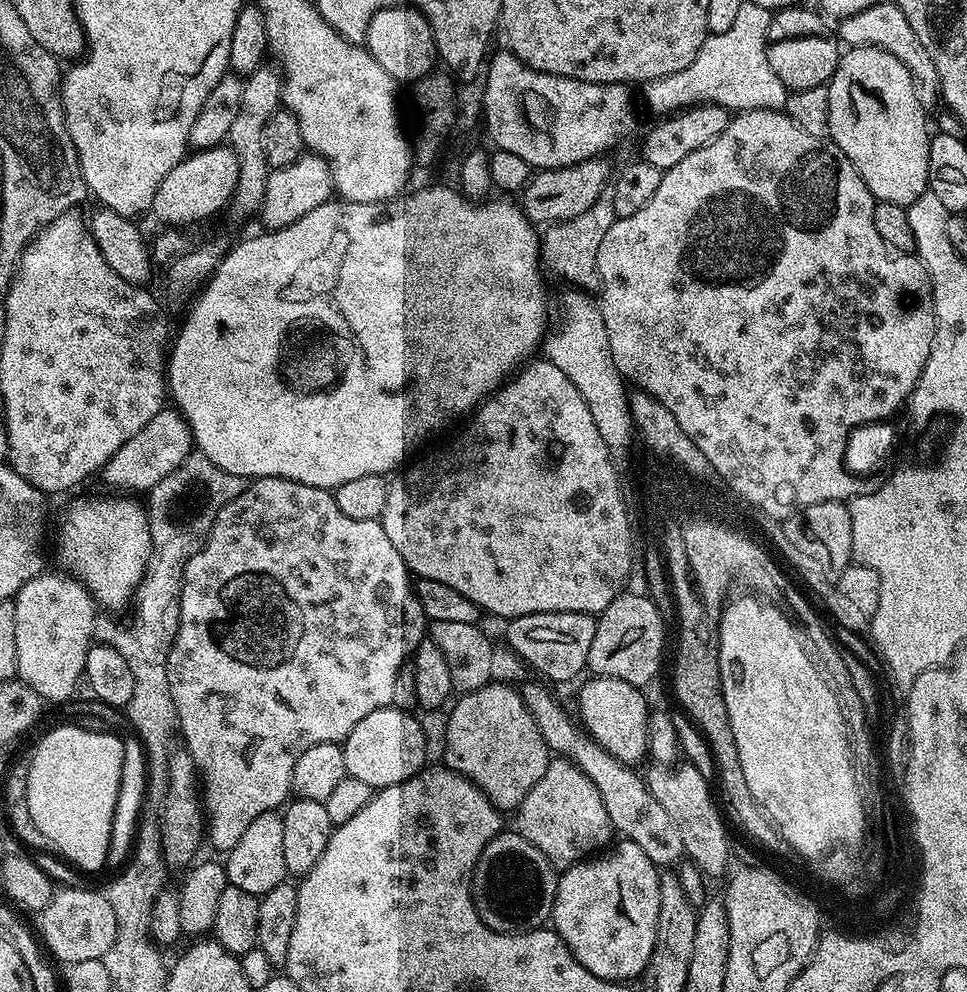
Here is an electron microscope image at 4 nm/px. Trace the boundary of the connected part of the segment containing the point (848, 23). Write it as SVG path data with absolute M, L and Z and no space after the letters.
M878 2L858 14L843 17L839 24L838 36L845 45L854 48L875 46L875 48L893 52L898 58L898 62L902 62L902 66L906 66L906 70L910 70L910 78L914 82L918 102L922 102L924 109L932 110L932 108L939 106L936 108L939 109L941 107L942 97L940 95L938 66L934 66L934 58L930 58L926 46L922 46L918 34L914 34L910 22L906 22L906 14L902 14L902 10L895 2L888 2L888 4Z

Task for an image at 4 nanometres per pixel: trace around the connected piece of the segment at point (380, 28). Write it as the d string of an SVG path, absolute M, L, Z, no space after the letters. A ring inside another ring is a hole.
M411 6L379 8L370 18L363 43L374 62L378 62L378 66L382 66L382 70L386 70L386 74L393 76L397 82L421 80L433 71L432 63L438 60L432 28L427 18Z

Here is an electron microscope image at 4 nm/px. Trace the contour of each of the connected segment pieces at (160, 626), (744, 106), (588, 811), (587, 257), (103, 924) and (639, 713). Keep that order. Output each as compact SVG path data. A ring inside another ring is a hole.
M166 474L166 478L162 478L162 482L158 482L158 486L154 486L151 492L147 493L146 511L152 553L148 558L148 568L136 588L136 613L132 616L132 625L110 637L112 647L120 651L122 658L126 658L126 666L130 666L130 674L134 674L134 694L126 706L126 713L128 712L128 720L132 723L133 730L137 732L133 733L143 743L150 773L150 788L151 791L156 791L156 794L163 793L168 783L168 739L171 738L172 732L174 736L178 728L174 702L170 698L170 682L166 682L166 658L178 630L180 579L188 559L198 554L200 547L208 541L216 515L206 516L210 520L196 518L200 518L210 504L212 478L184 478L178 482L178 478L170 478L170 474ZM160 488L166 488L164 492L172 490L174 494L158 494ZM156 504L164 504L172 520L154 520Z
M746 2L734 18L726 34L709 34L702 50L678 74L666 74L643 85L644 104L660 118L668 118L691 106L717 104L736 112L750 110L784 110L788 106L790 89L770 70L766 58L768 31L773 13L754 2Z
M563 758L549 759L546 774L534 782L530 794L526 794L519 808L515 809L514 816L519 833L560 870L607 849L614 840L614 829L606 814L606 806L602 806L598 786L594 786L576 764Z
M601 198L578 218L562 220L558 224L545 227L542 232L542 264L556 276L565 280L565 285L589 294L599 293L600 275L598 274L598 246L606 238L606 230L617 220L611 199Z
M57 887L48 905L38 914L38 920L40 920L38 936L43 947L47 951L48 948L52 951L53 961L61 960L61 965L64 966L74 962L103 960L116 940L114 906L110 906L103 891L95 892L92 888Z
M592 676L580 688L580 716L583 727L604 747L610 755L618 758L618 762L636 766L640 759L648 756L648 713L650 705L644 701L645 693L630 682L622 682L618 678Z

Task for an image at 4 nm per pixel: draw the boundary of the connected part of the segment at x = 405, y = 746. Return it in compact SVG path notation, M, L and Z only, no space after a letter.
M391 706L366 714L366 718L362 718L362 722L358 722L342 742L347 775L379 790L406 782L421 771L426 764L424 755L428 752L428 740L424 737L423 726L412 715L411 711Z

